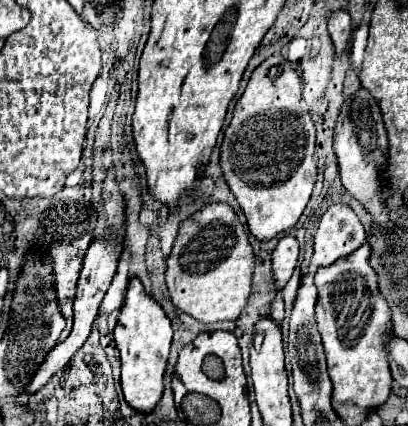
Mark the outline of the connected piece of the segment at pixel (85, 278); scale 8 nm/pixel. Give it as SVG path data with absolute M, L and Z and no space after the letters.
M98 239L98 241L94 241L94 243L88 247L86 257L84 257L84 265L82 265L82 269L80 269L80 277L78 277L78 283L76 283L74 325L72 325L72 331L70 331L70 335L68 335L62 343L58 343L58 345L44 357L44 361L42 361L40 367L38 367L38 371L32 375L32 379L30 379L30 383L28 383L28 393L36 393L38 389L42 389L42 385L48 383L54 373L62 371L62 369L70 363L72 355L74 355L74 353L84 345L84 341L88 339L90 329L92 329L92 321L94 321L94 317L98 315L100 301L102 301L104 293L108 291L108 287L110 287L110 283L112 283L112 277L114 277L114 273L116 273L120 253L122 253L120 241L112 241L112 243L110 243L110 241L106 241L106 239Z

